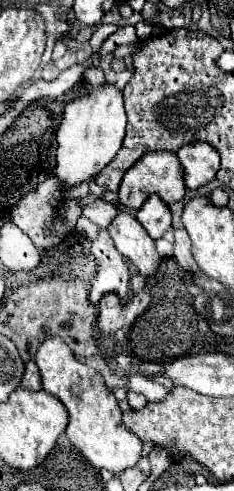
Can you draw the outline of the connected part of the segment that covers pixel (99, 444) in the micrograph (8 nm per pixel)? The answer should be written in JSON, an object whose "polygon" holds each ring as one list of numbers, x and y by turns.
{"polygon":[[57,337,45,339,45,343,41,343,35,355,35,363,41,371,43,389,55,395,67,407,69,411,67,437,89,459,89,463,93,467,107,469,115,475,129,467,135,467,141,459,143,443,121,423,123,413,119,409,119,403,113,391,105,385,105,381,95,379,95,369,79,363,73,351,69,351,69,347,65,345,65,341]]}

